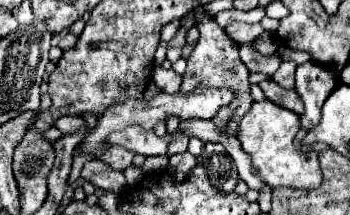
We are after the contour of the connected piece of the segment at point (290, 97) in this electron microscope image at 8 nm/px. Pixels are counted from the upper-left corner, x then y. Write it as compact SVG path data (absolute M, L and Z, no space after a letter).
M267 79L267 81L261 81L259 83L259 87L263 89L263 93L265 93L265 97L269 99L269 101L273 101L273 103L277 103L279 107L285 107L285 109L289 109L289 111L293 111L293 113L297 113L297 115L301 115L303 113L303 101L301 101L301 97L297 95L297 91L295 89L283 89L283 87L279 87L273 79Z

